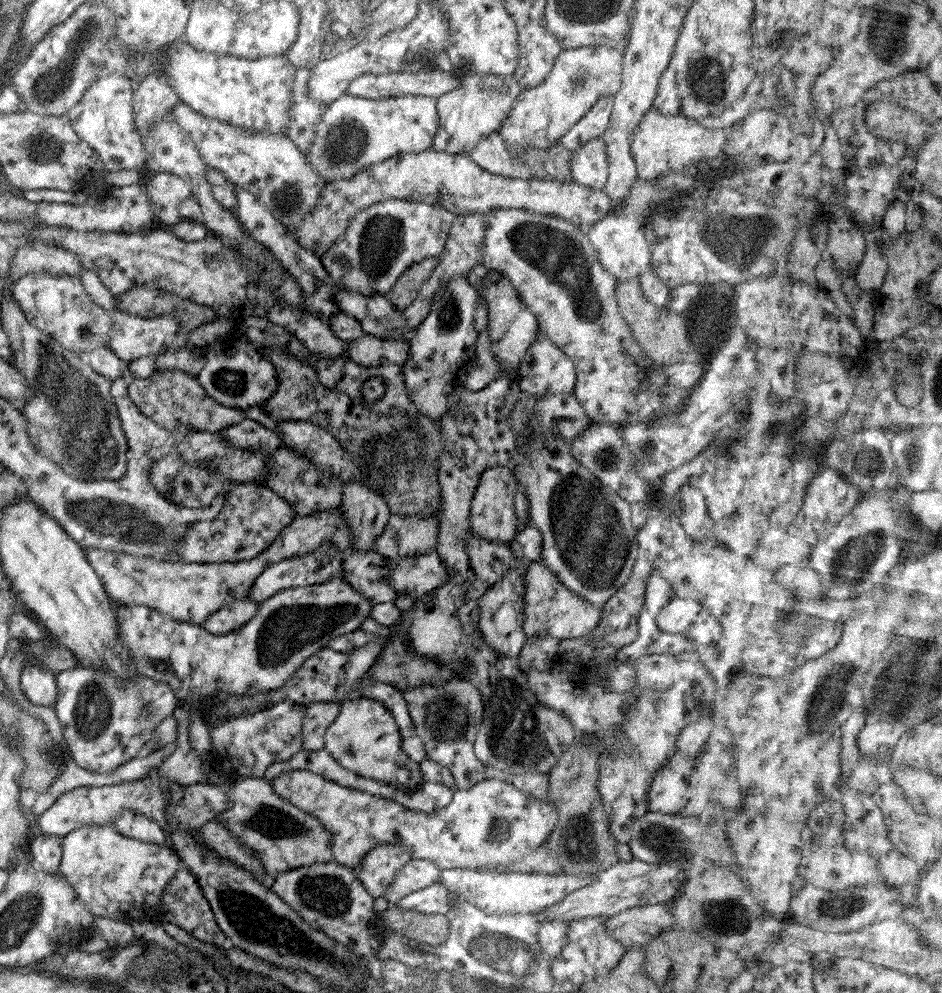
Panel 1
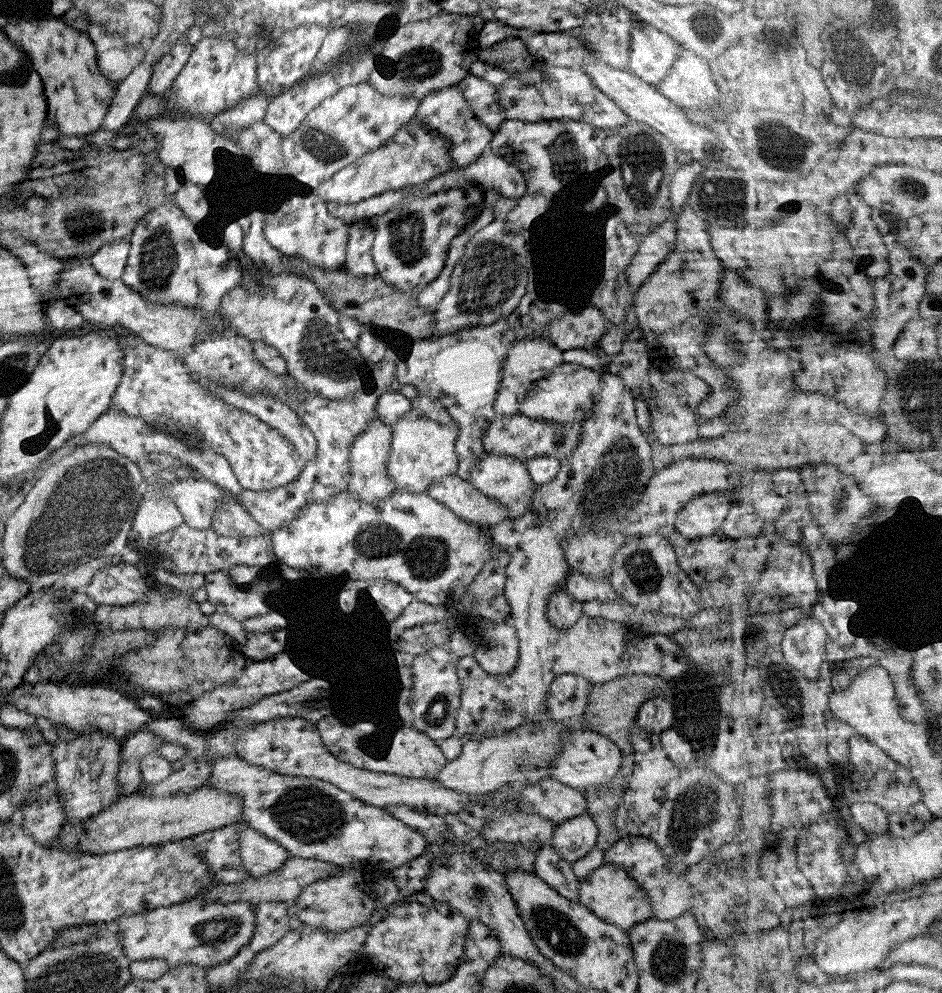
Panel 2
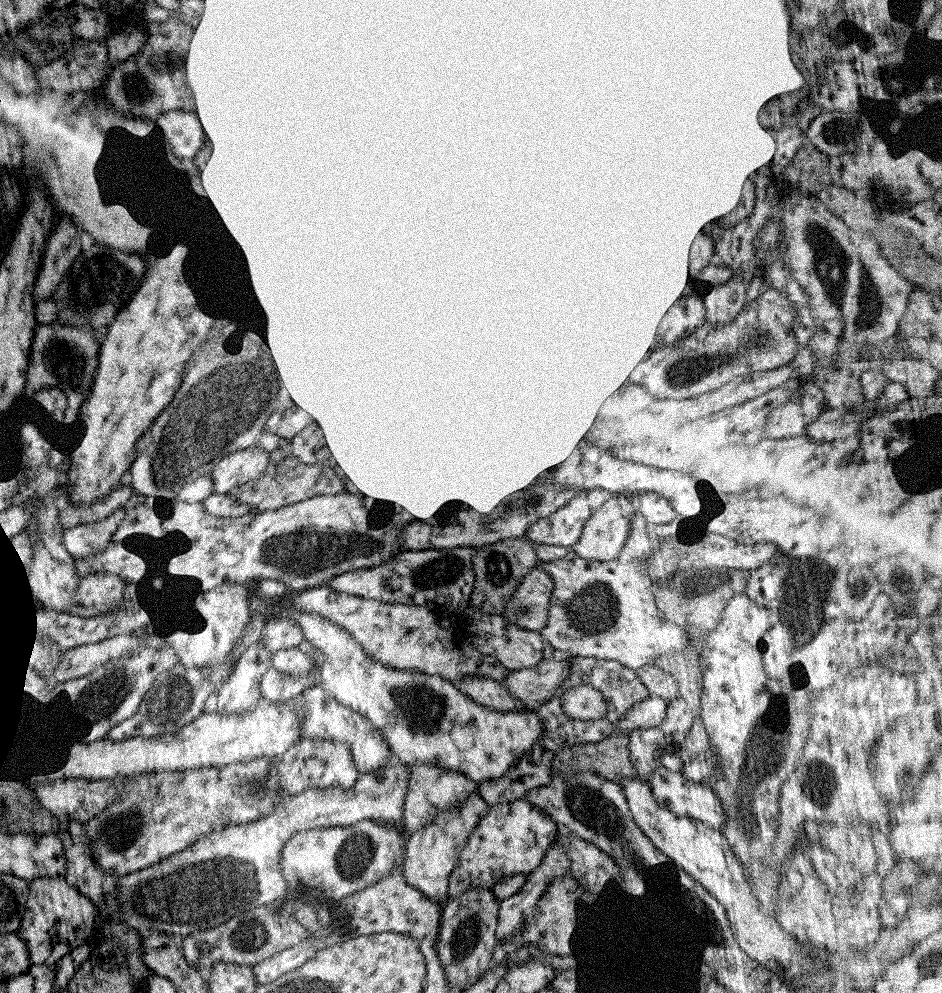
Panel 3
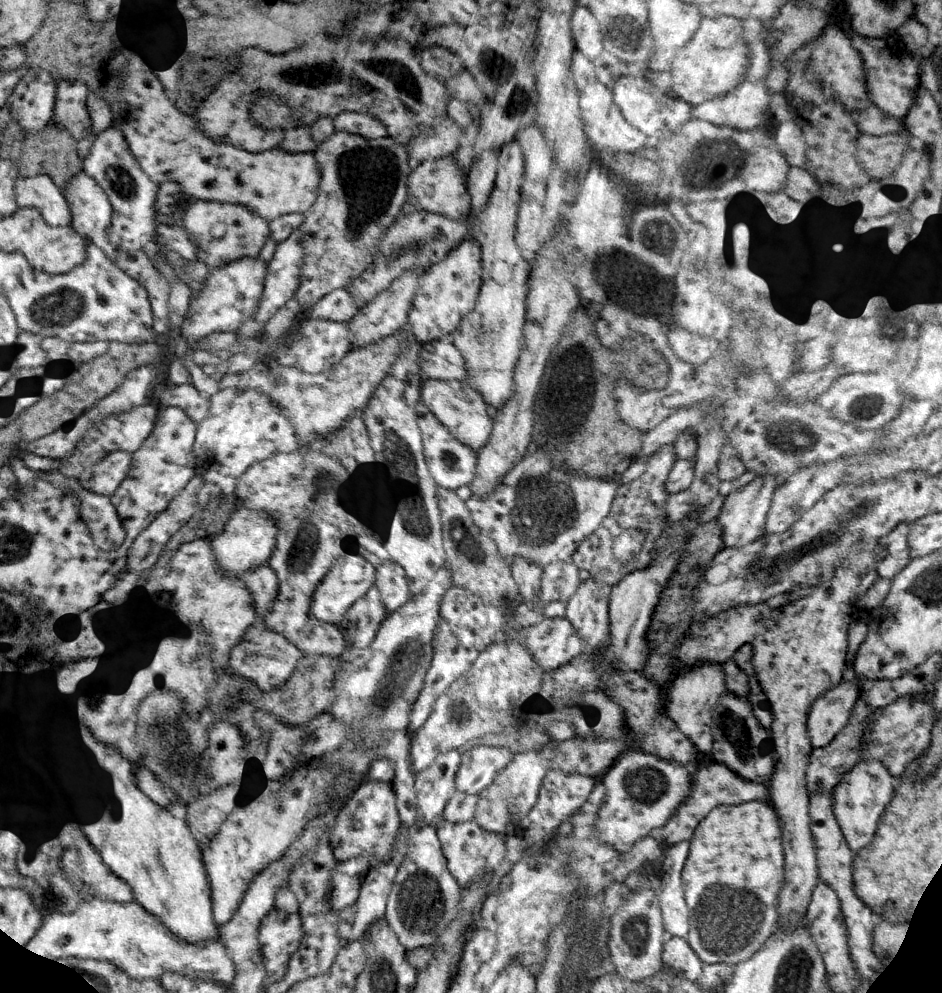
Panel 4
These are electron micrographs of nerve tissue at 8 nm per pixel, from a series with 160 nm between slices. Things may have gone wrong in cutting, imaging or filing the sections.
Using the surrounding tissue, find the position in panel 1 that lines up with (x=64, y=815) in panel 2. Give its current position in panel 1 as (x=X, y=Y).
(x=128, y=124)

